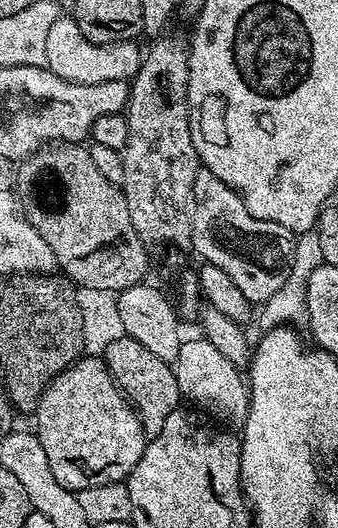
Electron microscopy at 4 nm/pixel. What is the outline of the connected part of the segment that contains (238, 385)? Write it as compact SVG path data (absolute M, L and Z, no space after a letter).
M198 336L193 340L184 339L180 346L179 358L173 366L182 397L210 417L217 417L226 425L244 425L249 413L249 394L242 371L231 365L209 340Z

